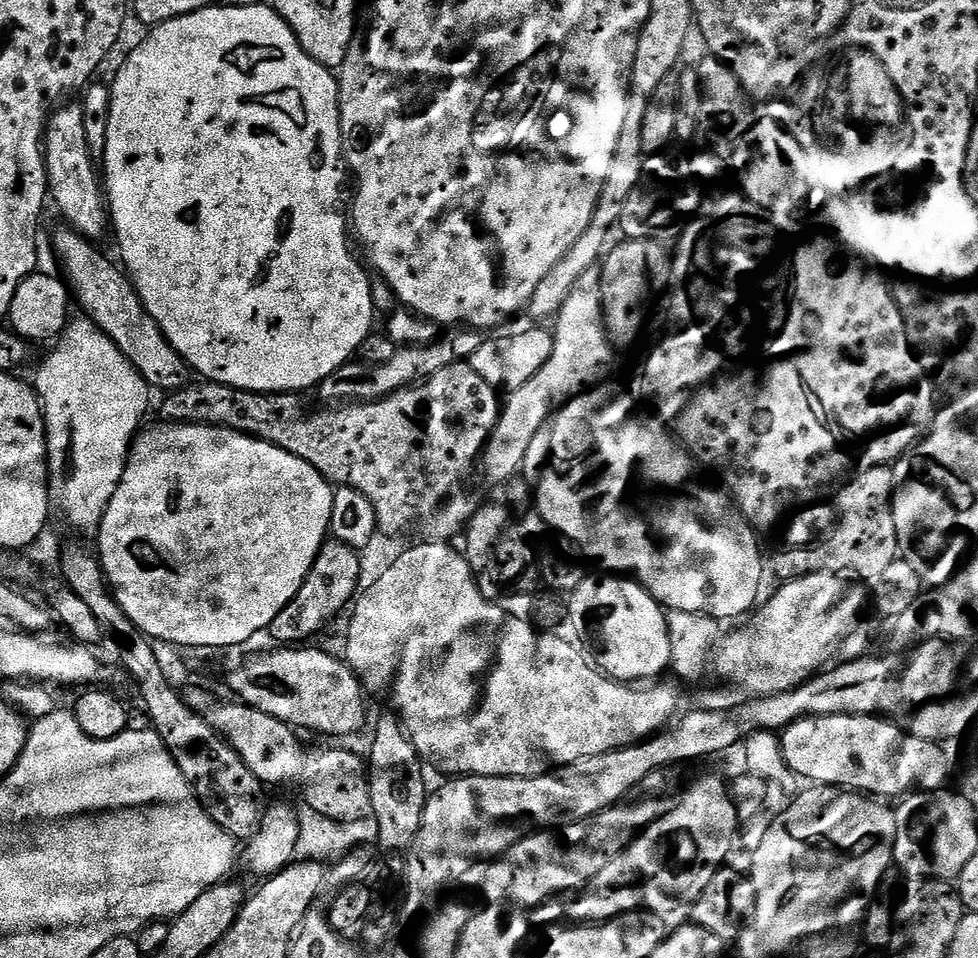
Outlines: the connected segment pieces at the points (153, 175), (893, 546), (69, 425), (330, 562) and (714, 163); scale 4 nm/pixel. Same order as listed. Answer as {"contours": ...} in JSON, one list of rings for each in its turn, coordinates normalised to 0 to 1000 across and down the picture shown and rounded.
{"contours":[[[[263,2],[260,6],[251,8],[235,8],[226,6],[214,6],[202,10],[198,15],[190,15],[186,19],[178,19],[169,25],[158,26],[155,33],[131,59],[127,63],[127,68],[123,71],[123,76],[119,79],[119,85],[113,85],[115,105],[112,106],[112,127],[108,132],[108,157],[104,168],[104,195],[108,201],[108,216],[112,222],[112,238],[119,242],[119,255],[123,258],[123,271],[126,283],[129,285],[135,297],[139,300],[141,311],[145,311],[145,319],[162,336],[166,349],[182,365],[182,370],[187,374],[189,381],[197,389],[206,388],[203,391],[211,397],[218,397],[231,403],[239,403],[247,407],[257,409],[298,409],[300,411],[311,411],[314,405],[322,406],[342,386],[346,386],[351,380],[357,379],[360,372],[372,359],[372,354],[380,347],[380,332],[382,325],[378,311],[378,294],[376,293],[378,284],[371,275],[360,268],[360,259],[356,256],[358,251],[358,234],[354,229],[354,209],[352,213],[352,180],[354,184],[354,171],[350,166],[350,143],[348,141],[348,86],[342,78],[340,72],[326,67],[305,44],[305,40],[299,34],[297,26],[287,19],[286,14],[281,7],[270,5],[270,2]]],[[[911,487],[895,489],[885,491],[878,497],[868,500],[858,510],[859,519],[853,522],[855,532],[855,550],[837,570],[828,572],[812,572],[801,574],[787,585],[787,597],[794,601],[794,606],[805,608],[815,601],[827,601],[837,597],[853,597],[856,599],[868,599],[872,597],[874,604],[879,608],[894,608],[902,603],[902,598],[910,592],[920,580],[920,567],[914,549],[914,537],[912,535],[912,519],[916,508],[916,495]]],[[[89,332],[81,333],[71,333],[69,342],[61,348],[56,356],[55,362],[57,364],[42,378],[41,385],[37,388],[37,397],[35,396],[35,404],[45,428],[45,449],[49,456],[49,475],[47,479],[49,482],[49,521],[52,529],[56,533],[58,530],[65,538],[65,543],[72,550],[79,551],[82,555],[97,556],[102,550],[112,520],[117,520],[117,511],[121,511],[121,503],[125,499],[127,489],[131,485],[131,469],[135,467],[137,456],[144,450],[145,444],[148,442],[146,438],[147,433],[151,430],[153,406],[150,399],[145,395],[145,390],[141,390],[141,386],[137,386],[137,382],[125,370],[125,365],[121,365],[121,361],[117,361],[117,357],[96,335]]],[[[338,562],[332,563],[326,578],[323,579],[321,591],[317,595],[317,599],[313,599],[305,620],[301,620],[301,624],[297,624],[297,628],[292,628],[288,641],[284,641],[284,645],[280,645],[276,663],[283,668],[283,673],[303,674],[308,670],[318,669],[315,667],[334,647],[342,646],[352,634],[353,638],[361,629],[362,623],[369,613],[368,580],[369,577],[363,572]]],[[[724,56],[721,59],[721,63],[714,67],[716,97],[718,98],[718,123],[714,127],[712,146],[715,149],[720,149],[724,154],[729,154],[732,159],[707,160],[708,183],[717,189],[719,189],[718,187],[734,187],[739,182],[740,175],[742,180],[742,168],[745,166],[748,156],[769,135],[771,128],[768,113],[770,110],[758,90],[757,84],[743,67],[732,62],[731,58]]]]}

